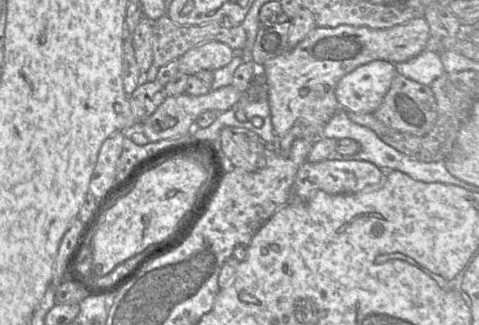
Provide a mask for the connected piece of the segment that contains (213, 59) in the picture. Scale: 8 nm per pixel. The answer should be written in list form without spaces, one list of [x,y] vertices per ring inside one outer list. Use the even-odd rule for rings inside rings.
[[[209,41],[197,45],[178,59],[178,71],[189,76],[202,71],[215,71],[226,66],[234,51],[225,43]]]

